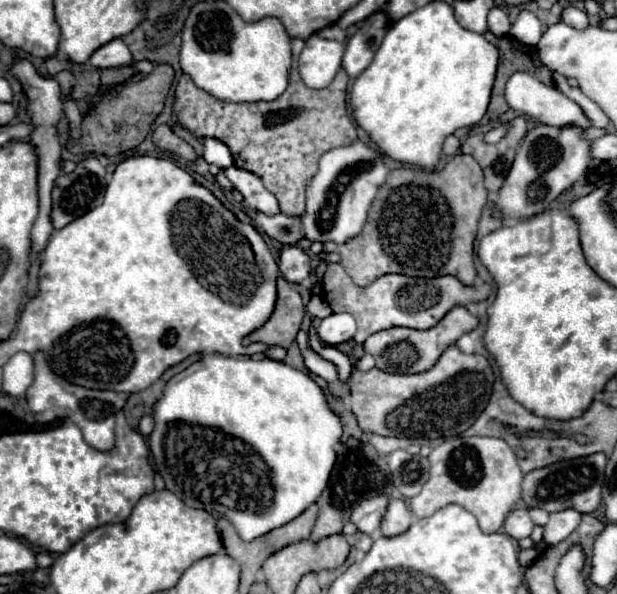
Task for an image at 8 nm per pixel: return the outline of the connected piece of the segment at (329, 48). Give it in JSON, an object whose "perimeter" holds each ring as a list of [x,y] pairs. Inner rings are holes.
{"perimeter":[[[313,34],[305,42],[305,48],[299,56],[299,74],[303,82],[313,90],[327,88],[333,82],[337,70],[341,68],[343,54],[345,54],[345,44],[335,40],[325,40]]]}

